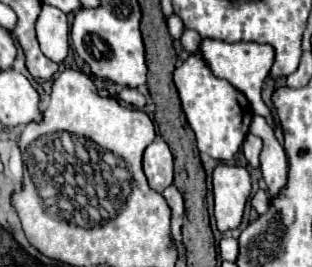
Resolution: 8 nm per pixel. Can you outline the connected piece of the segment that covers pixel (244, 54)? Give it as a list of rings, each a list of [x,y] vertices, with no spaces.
[[[202,40],[202,56],[206,58],[210,70],[214,72],[214,76],[228,80],[234,88],[238,88],[250,102],[254,114],[264,116],[268,120],[268,124],[272,128],[276,128],[276,120],[272,110],[264,104],[264,100],[260,98],[260,88],[262,82],[268,78],[270,74],[270,66],[274,64],[274,48],[270,44],[256,44],[256,42],[238,42],[238,44],[226,44],[226,42],[218,42],[218,40]]]

